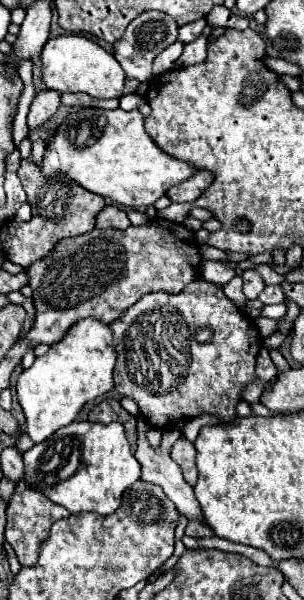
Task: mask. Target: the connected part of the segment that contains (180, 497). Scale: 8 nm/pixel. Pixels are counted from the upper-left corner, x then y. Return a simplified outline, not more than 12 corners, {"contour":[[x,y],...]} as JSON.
{"contour":[[138,416],[136,458],[142,480],[158,484],[188,520],[204,522],[194,488],[170,456],[182,433],[165,430],[162,444],[146,440]]}

